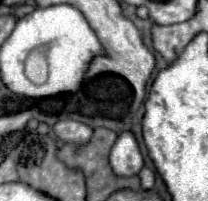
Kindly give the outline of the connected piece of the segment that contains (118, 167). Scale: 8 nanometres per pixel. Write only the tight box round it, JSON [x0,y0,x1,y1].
[110,133,144,177]

